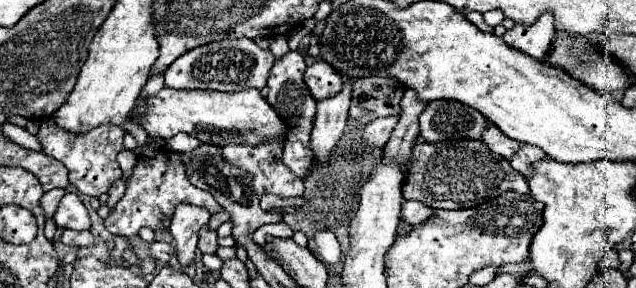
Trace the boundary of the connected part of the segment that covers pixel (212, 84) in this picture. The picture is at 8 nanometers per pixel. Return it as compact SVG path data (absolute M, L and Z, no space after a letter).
M219 40L183 54L165 70L165 86L171 88L191 88L191 90L219 90L219 92L239 92L247 88L263 90L267 86L269 70L275 64L271 50L259 48L253 40Z

